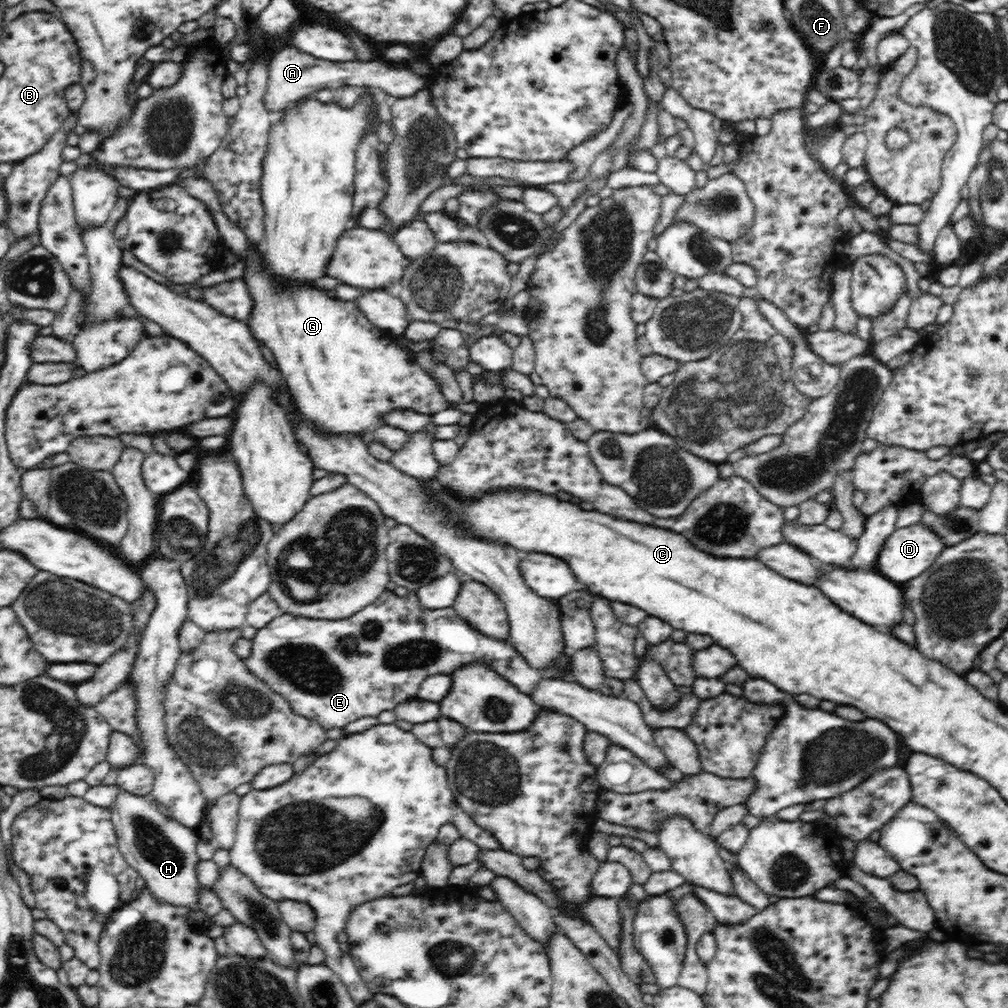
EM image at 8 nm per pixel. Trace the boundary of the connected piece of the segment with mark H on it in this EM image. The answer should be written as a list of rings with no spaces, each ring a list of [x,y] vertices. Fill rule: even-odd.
[[[120,787],[109,809],[119,851],[145,880],[149,892],[161,902],[198,910],[198,888],[201,886],[196,879],[196,864],[201,860],[196,853],[198,832],[168,819],[160,813],[159,804],[152,804],[146,796],[136,796]]]

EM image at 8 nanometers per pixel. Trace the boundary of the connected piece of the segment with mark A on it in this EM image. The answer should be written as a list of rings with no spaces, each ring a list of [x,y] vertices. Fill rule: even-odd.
[[[284,47],[269,63],[269,78],[266,95],[263,98],[264,108],[268,112],[278,112],[287,108],[288,102],[297,102],[301,98],[313,96],[315,91],[322,89],[336,90],[342,86],[358,89],[378,88],[394,98],[408,98],[425,88],[425,77],[414,70],[414,66],[396,68],[384,62],[337,62],[323,60],[300,51],[296,47]]]

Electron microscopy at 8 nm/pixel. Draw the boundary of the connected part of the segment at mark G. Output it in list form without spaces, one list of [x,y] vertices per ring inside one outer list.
[[[249,242],[249,245],[252,245],[252,249],[249,250],[249,255],[246,255],[245,258],[249,258],[250,261],[244,260],[240,262],[245,265],[245,274],[242,277],[245,280],[245,283],[248,284],[248,291],[250,291],[250,297],[252,297],[253,300],[251,316],[246,323],[249,326],[252,336],[255,336],[255,339],[258,342],[262,342],[262,344],[274,354],[277,368],[285,378],[286,388],[290,391],[290,394],[292,394],[295,408],[304,419],[308,419],[308,423],[312,423],[312,425],[316,425],[320,431],[332,435],[350,433],[350,435],[361,436],[361,432],[364,432],[365,430],[374,432],[378,427],[384,425],[383,416],[393,410],[414,410],[432,416],[436,414],[436,412],[442,412],[442,410],[446,410],[446,408],[450,406],[450,403],[442,394],[439,384],[437,384],[437,380],[423,368],[418,366],[418,363],[414,359],[414,353],[409,352],[409,350],[406,352],[406,349],[400,349],[400,347],[394,343],[394,337],[397,338],[398,335],[395,335],[391,330],[374,326],[361,313],[361,310],[358,308],[355,301],[343,301],[338,298],[330,298],[325,290],[317,289],[315,286],[285,286],[284,283],[276,281],[276,279],[274,279],[272,275],[268,275],[268,273],[264,271],[264,267],[262,267],[262,253],[258,253],[258,251],[261,251],[262,244]]]

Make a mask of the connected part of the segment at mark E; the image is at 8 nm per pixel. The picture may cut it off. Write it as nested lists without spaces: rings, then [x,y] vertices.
[[[386,590],[382,595],[378,596],[372,604],[368,604],[366,608],[362,608],[358,614],[352,614],[350,618],[342,619],[343,620],[322,621],[314,620],[313,618],[300,618],[299,616],[282,613],[280,616],[274,617],[272,622],[265,628],[256,632],[256,636],[251,640],[252,652],[250,652],[250,656],[248,656],[246,660],[242,660],[252,675],[264,681],[275,693],[281,694],[289,702],[294,713],[298,716],[315,720],[317,724],[326,730],[330,730],[330,728],[344,729],[346,724],[350,724],[350,722],[354,722],[355,720],[364,717],[376,717],[380,712],[384,712],[384,710],[393,711],[400,702],[417,699],[418,688],[428,676],[432,676],[432,674],[452,675],[452,672],[454,672],[456,668],[460,668],[462,664],[470,664],[470,662],[476,662],[476,660],[483,662],[483,664],[487,664],[496,674],[505,678],[510,684],[519,688],[521,693],[527,695],[531,694],[539,680],[545,678],[543,671],[532,668],[509,640],[492,640],[490,637],[484,636],[484,634],[476,631],[471,624],[466,623],[453,607],[434,610],[422,607],[422,605],[420,605],[420,599],[418,599],[418,595],[416,595],[416,591],[409,590],[406,596],[396,596],[392,591]]]

